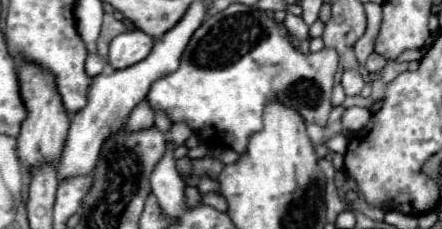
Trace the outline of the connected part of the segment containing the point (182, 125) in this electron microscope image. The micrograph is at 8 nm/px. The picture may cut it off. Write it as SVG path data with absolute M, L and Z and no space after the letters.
M175 122L167 136L171 136L171 140L175 140L175 146L179 146L179 144L183 144L191 134L193 134L193 130L191 130L191 126L189 126L187 122Z

